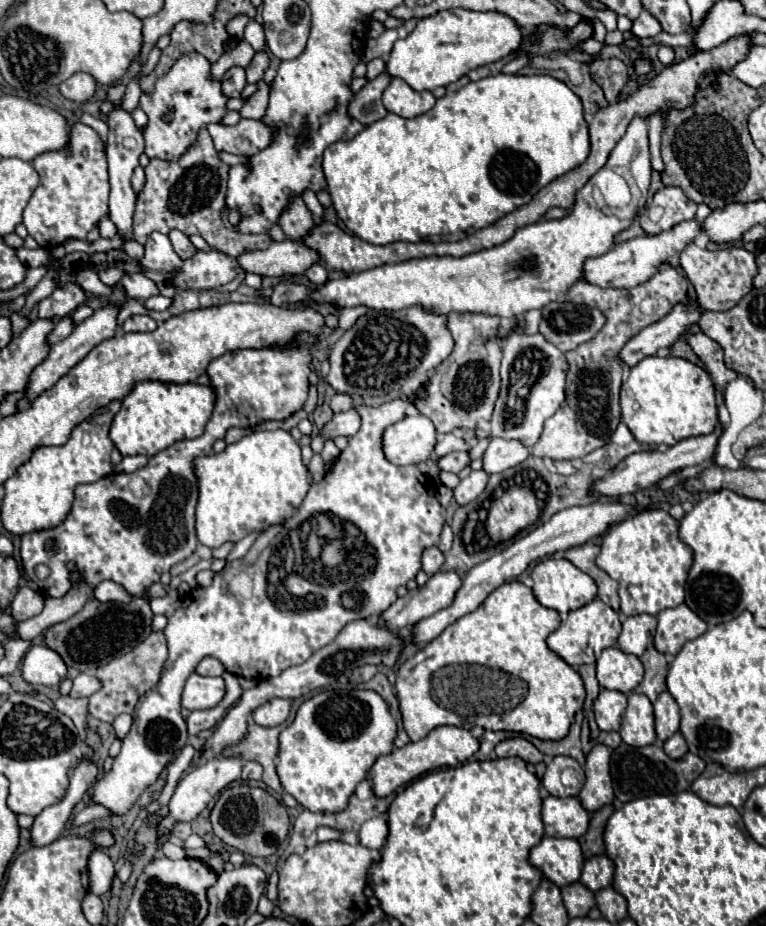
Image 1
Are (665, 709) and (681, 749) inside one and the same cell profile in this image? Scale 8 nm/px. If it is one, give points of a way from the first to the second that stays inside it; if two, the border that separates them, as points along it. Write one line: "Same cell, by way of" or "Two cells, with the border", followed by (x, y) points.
Two cells, with the border (661, 743), (664, 743), (666, 740), (668, 740), (668, 738), (671, 738), (677, 731), (679, 731)

